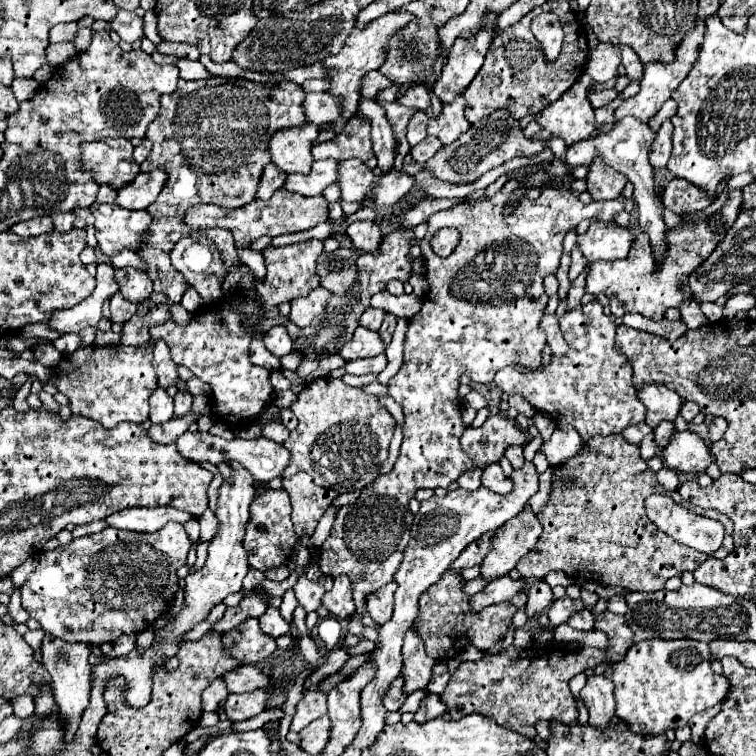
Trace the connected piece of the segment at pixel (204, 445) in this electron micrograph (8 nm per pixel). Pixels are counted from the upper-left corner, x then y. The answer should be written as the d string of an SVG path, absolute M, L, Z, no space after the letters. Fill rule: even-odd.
M186 431L186 433L182 433L182 437L178 437L176 447L178 447L178 453L182 453L182 457L186 457L190 461L196 461L196 463L208 461L208 463L218 465L218 463L236 461L246 471L250 471L250 475L254 475L256 481L270 481L274 477L280 477L284 467L290 461L290 453L282 445L278 445L278 443L266 439L266 437L258 437L258 439L252 439L252 441L246 441L246 439L224 441L224 439L220 439L216 435L210 435L210 433Z

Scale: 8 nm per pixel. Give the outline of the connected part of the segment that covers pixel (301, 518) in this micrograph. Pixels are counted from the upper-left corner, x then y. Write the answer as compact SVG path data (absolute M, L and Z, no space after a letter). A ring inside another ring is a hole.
M296 473L294 477L284 479L284 489L290 493L292 523L298 535L312 535L320 517L338 495L334 489L318 487L308 473Z

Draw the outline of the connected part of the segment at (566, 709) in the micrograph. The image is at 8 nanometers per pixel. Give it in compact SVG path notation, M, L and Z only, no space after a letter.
M604 611L600 615L596 615L596 621L594 621L594 629L598 631L604 631L608 635L608 647L606 649L592 649L592 647L584 647L580 645L580 649L570 649L568 645L564 643L548 643L548 647L544 645L532 645L532 647L514 647L510 645L508 649L500 651L498 655L484 655L477 661L464 661L460 663L460 667L456 669L456 673L450 677L444 693L440 695L442 697L442 703L448 705L448 713L452 719L462 719L466 715L472 715L472 713L478 713L478 715L488 715L492 717L498 725L502 727L508 727L508 729L514 729L530 739L536 737L536 723L540 719L546 719L546 721L558 721L558 723L564 723L564 725L574 725L578 721L578 709L576 709L576 703L574 703L574 697L570 693L570 685L568 681L578 675L578 673L584 673L586 669L594 669L596 665L600 663L618 663L626 657L626 651L628 647L632 647L632 629L626 625L626 619L622 615L616 615L616 613L610 613L610 611Z

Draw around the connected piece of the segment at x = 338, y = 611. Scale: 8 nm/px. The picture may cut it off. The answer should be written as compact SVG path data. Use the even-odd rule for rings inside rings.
M340 575L334 579L332 591L328 591L322 599L322 603L328 607L330 615L336 619L346 619L354 613L354 599L352 599L352 585L346 575Z

